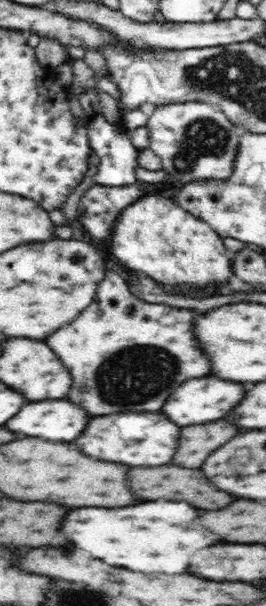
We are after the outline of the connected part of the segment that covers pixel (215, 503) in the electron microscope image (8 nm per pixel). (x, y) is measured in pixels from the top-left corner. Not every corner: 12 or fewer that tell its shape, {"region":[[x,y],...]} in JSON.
{"region":[[131,468],[145,500],[179,498],[203,510],[237,502],[215,490],[203,470]]}

